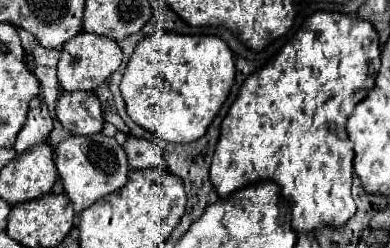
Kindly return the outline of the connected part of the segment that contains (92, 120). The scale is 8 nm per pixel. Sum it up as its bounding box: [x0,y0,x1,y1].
[55,92,103,136]

